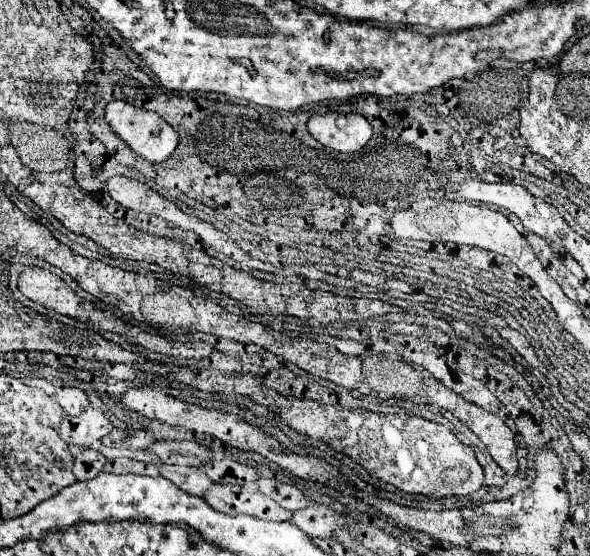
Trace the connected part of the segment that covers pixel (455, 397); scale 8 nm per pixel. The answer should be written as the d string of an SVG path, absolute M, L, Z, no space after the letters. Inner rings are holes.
M438 385L438 407L454 413L490 451L492 459L510 475L518 473L516 443L512 431L502 423L502 419L486 409L464 401L458 393Z

